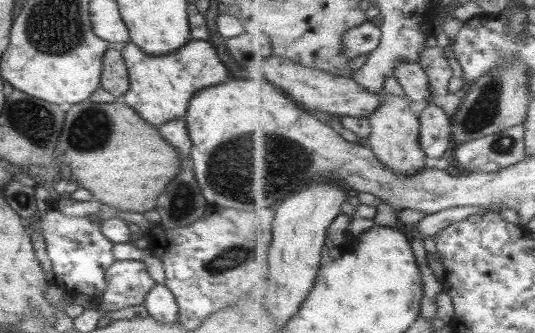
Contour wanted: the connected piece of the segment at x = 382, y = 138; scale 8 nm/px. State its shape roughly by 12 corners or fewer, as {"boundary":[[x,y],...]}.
{"boundary":[[384,95],[368,118],[369,147],[387,167],[413,175],[431,165],[419,111]]}

